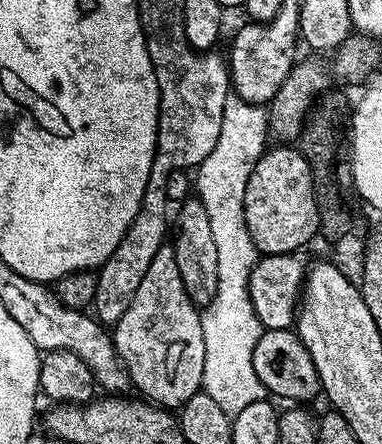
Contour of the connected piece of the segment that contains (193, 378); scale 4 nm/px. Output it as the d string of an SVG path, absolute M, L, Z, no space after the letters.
M167 244L160 248L160 252L156 252L155 259L152 264L148 264L148 273L144 276L144 280L140 280L140 288L136 288L136 296L132 300L132 304L128 304L128 312L124 312L124 316L120 316L120 320L113 327L112 337L114 346L118 349L118 356L122 359L123 366L130 374L130 380L133 389L139 390L143 399L149 400L151 403L157 404L162 408L181 408L192 395L202 390L202 377L204 376L204 332L202 331L202 315L199 307L195 306L192 299L189 298L188 292L185 291L184 282L180 278L180 271L176 268L176 252L173 245Z

